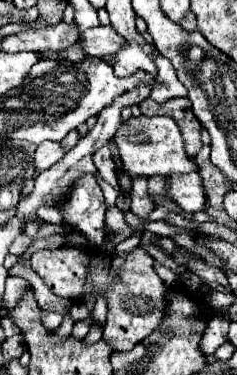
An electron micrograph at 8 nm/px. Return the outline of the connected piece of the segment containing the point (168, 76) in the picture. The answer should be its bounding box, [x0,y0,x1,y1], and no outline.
[151,53,187,103]

